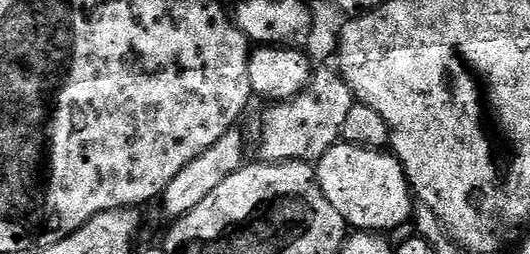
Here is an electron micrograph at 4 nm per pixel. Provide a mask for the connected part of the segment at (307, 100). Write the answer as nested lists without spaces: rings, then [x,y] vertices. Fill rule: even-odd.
[[[336,67],[321,68],[309,77],[309,85],[300,96],[271,106],[261,128],[261,156],[267,164],[285,164],[288,160],[316,162],[341,140],[343,122],[355,101],[353,91]]]

